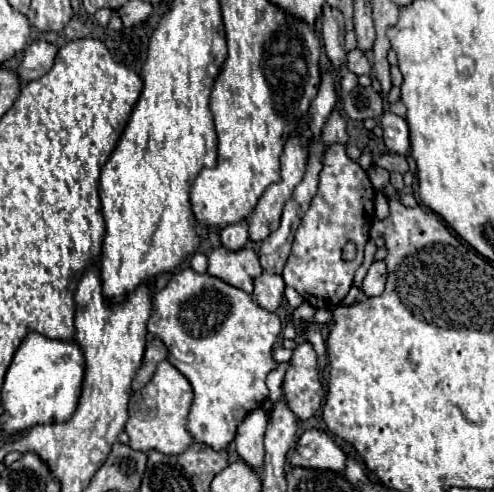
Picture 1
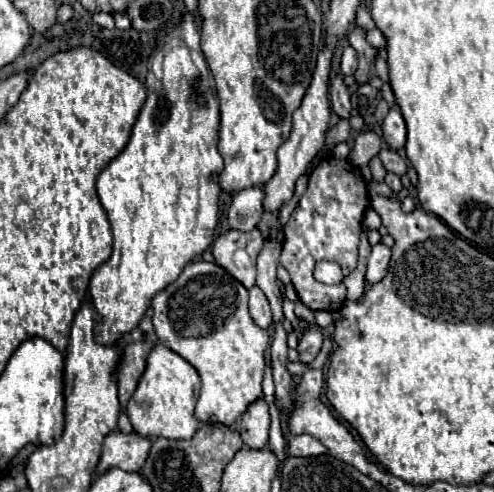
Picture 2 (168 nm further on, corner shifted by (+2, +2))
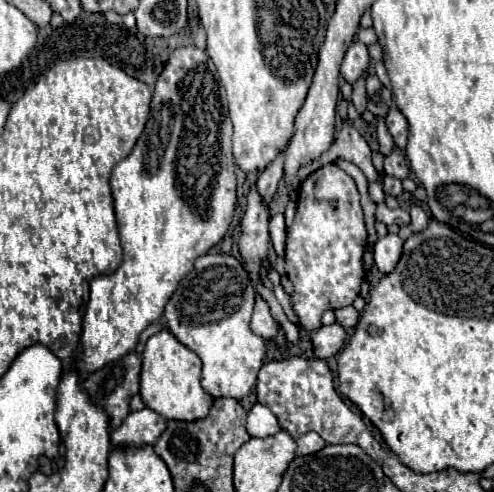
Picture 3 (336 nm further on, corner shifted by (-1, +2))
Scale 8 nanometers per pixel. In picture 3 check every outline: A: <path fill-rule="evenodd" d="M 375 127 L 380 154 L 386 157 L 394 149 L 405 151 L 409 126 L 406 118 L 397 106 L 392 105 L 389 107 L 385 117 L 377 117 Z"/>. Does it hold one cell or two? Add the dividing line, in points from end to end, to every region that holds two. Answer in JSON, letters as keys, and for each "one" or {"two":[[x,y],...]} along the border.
{"A":{"two":[[385,117],[385,125],[395,148]]}}

